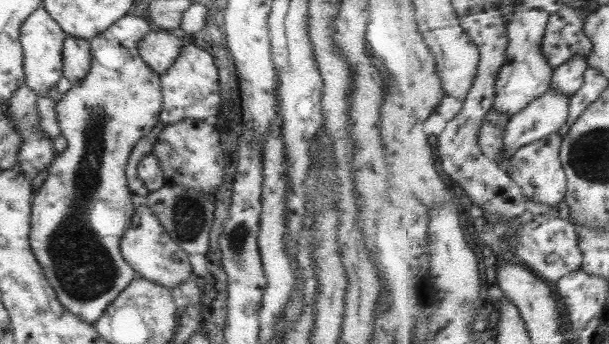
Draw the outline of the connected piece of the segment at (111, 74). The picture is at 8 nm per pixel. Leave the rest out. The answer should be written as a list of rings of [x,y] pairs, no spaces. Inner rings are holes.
[[[123,16],[119,18],[114,24],[111,24],[110,28],[107,28],[105,32],[101,33],[97,37],[88,40],[89,54],[91,54],[91,69],[87,73],[87,76],[77,84],[72,84],[73,87],[65,92],[63,97],[56,102],[55,112],[57,112],[57,120],[59,128],[61,129],[61,135],[67,140],[67,148],[58,153],[50,166],[48,167],[47,178],[45,178],[40,189],[35,190],[32,198],[32,211],[30,216],[30,247],[34,252],[35,258],[41,265],[44,276],[49,284],[54,288],[55,294],[59,299],[59,302],[69,311],[71,314],[79,317],[79,320],[84,320],[89,324],[93,324],[99,317],[105,312],[105,309],[115,300],[115,297],[124,289],[127,285],[137,278],[138,273],[135,272],[132,266],[122,257],[120,251],[120,242],[122,241],[123,233],[129,228],[134,215],[133,201],[134,195],[129,190],[127,185],[127,177],[125,177],[125,166],[127,166],[127,160],[133,150],[133,146],[141,140],[141,138],[147,136],[160,122],[160,112],[162,109],[162,86],[160,85],[160,76],[151,71],[145,61],[141,59],[139,55],[138,42],[147,35],[151,28],[148,20],[140,18],[139,16]]]

